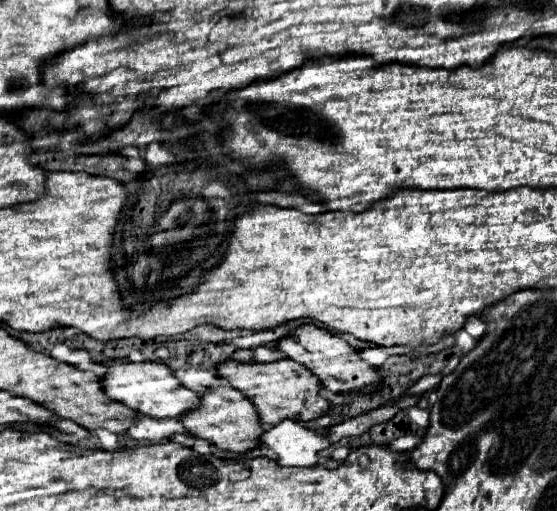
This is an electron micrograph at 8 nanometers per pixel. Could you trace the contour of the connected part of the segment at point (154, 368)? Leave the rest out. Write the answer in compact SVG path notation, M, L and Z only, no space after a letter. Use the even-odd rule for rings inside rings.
M111 360L107 362L109 374L103 378L105 392L111 400L123 402L125 406L133 408L135 412L149 416L149 418L181 418L183 414L195 410L201 404L201 396L189 388L185 388L173 374L173 370L163 362L121 362Z

